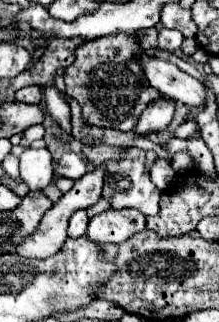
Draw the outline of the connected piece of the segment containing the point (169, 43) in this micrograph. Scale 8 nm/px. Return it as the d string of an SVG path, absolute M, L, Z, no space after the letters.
M162 27L160 31L158 31L158 49L162 49L162 51L176 51L176 49L180 49L180 45L182 45L182 41L184 41L184 37L180 35L180 33L176 33L176 29L166 29L166 27Z

